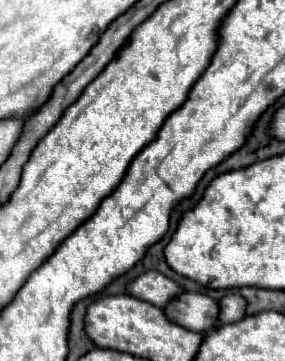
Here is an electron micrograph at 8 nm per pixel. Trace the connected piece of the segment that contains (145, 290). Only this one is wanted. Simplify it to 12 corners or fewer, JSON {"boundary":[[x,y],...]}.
{"boundary":[[158,271],[130,283],[128,293],[166,307],[182,287]]}

